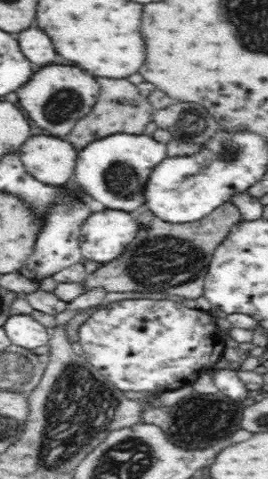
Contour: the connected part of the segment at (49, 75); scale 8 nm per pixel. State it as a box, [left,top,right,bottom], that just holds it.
[17,64,99,138]

